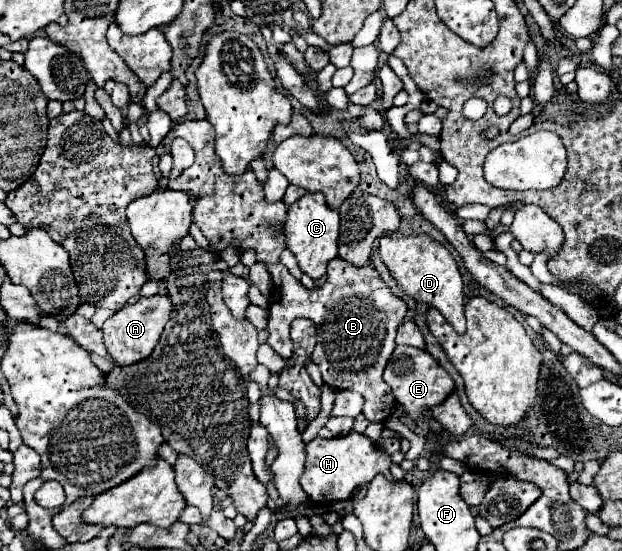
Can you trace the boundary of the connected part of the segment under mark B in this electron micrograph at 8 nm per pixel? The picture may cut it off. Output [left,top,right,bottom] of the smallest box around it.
[268,258,406,422]

